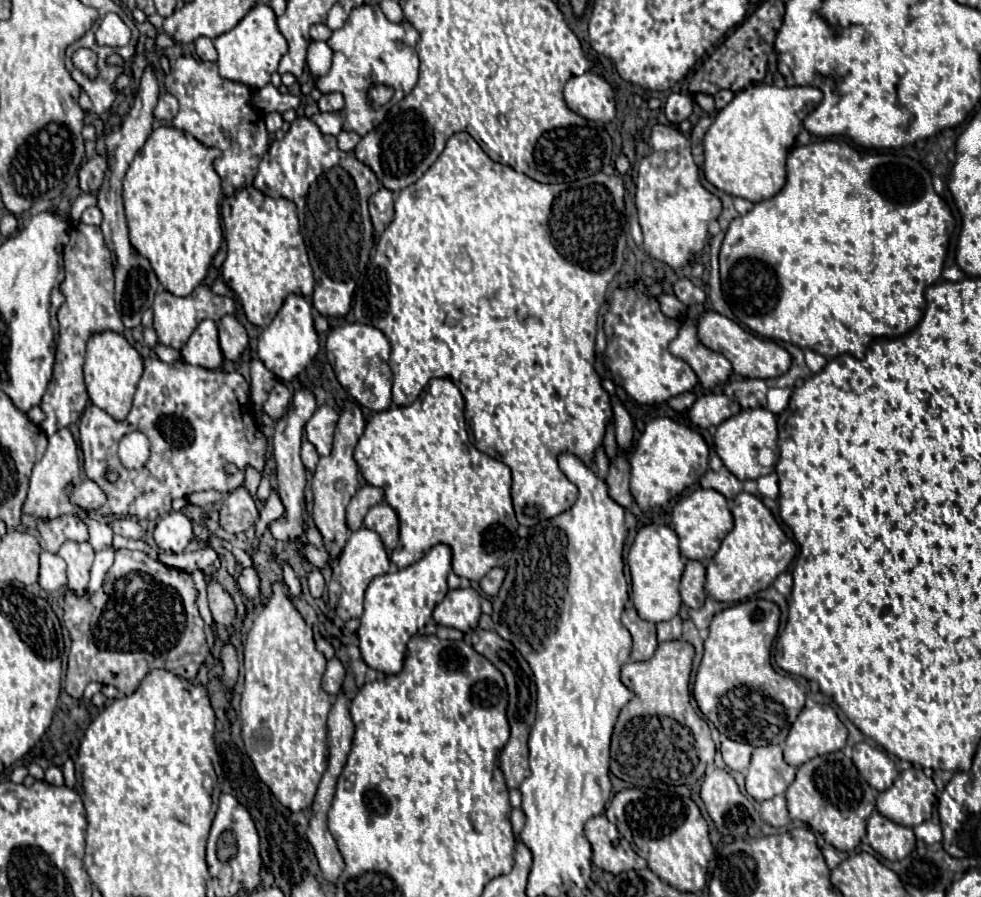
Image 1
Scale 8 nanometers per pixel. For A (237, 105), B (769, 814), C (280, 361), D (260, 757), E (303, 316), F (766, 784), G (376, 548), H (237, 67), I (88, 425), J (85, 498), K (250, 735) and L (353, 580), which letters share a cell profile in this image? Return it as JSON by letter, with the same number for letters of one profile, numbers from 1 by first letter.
{"A":1,"B":2,"C":3,"D":4,"E":3,"F":5,"G":6,"H":7,"I":8,"J":9,"K":4,"L":6}

